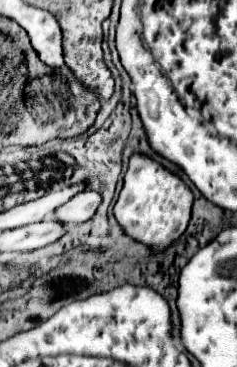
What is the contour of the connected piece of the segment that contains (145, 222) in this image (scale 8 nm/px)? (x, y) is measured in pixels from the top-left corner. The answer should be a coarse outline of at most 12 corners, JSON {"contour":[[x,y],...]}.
{"contour":[[134,153],[114,205],[126,235],[162,251],[186,231],[192,191]]}

